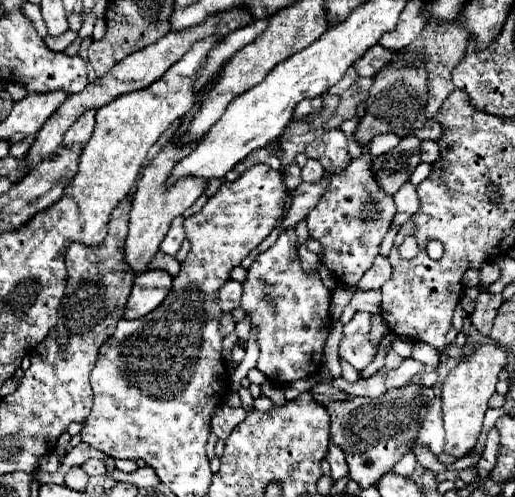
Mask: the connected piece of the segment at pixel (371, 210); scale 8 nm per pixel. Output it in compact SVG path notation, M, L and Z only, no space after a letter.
M365 152L357 160L353 160L341 176L327 174L321 162L315 158L309 158L301 170L301 178L305 182L315 184L323 178L329 180L327 190L321 194L317 206L307 216L307 228L311 238L323 244L325 252L321 262L335 272L341 286L355 284L365 274L365 270L373 266L373 260L379 254L379 244L387 234L387 226L391 224L391 214L395 214L395 204L391 202L391 196L379 190L369 164L371 156L369 152Z

